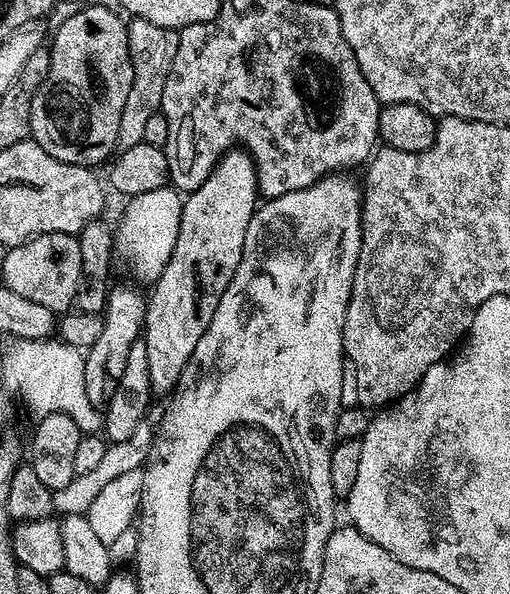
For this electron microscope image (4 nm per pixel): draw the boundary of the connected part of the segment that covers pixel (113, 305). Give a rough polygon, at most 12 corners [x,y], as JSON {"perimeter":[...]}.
{"perimeter":[[109,288],[98,339],[83,354],[86,393],[107,405],[130,347],[141,340],[148,298]]}

